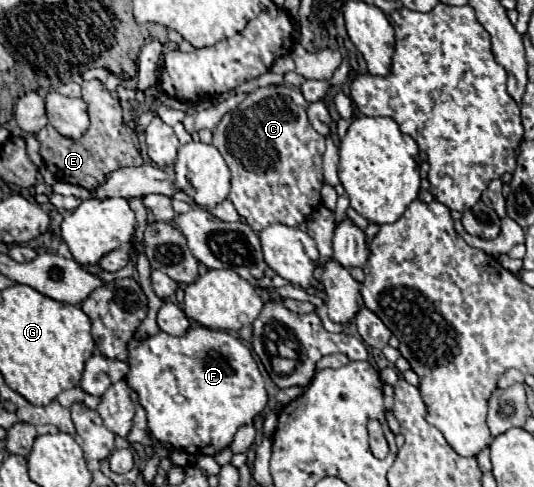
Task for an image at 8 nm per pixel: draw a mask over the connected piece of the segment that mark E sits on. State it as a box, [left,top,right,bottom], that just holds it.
[37,80,143,190]

